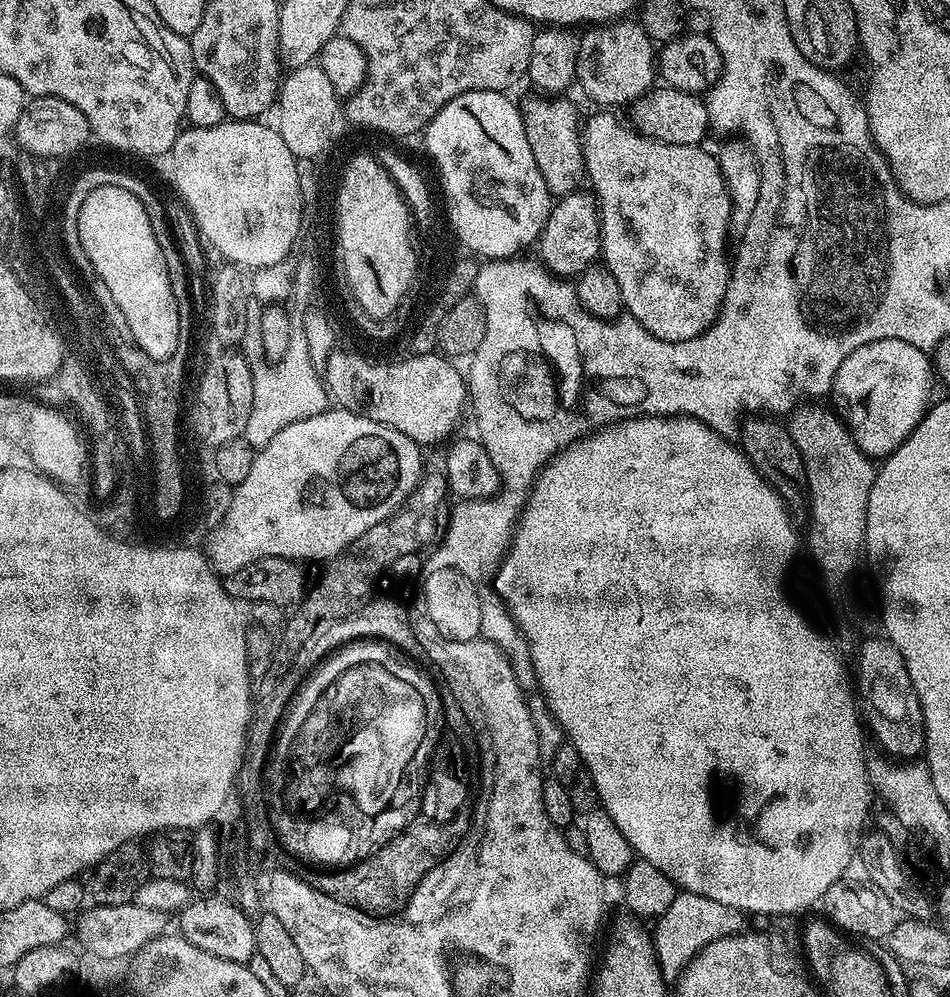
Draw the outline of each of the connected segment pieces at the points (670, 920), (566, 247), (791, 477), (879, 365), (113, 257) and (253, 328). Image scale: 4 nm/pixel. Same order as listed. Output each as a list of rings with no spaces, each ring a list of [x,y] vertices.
[[[685,891],[677,894],[674,902],[670,902],[670,910],[666,910],[666,914],[655,921],[656,932],[654,928],[656,961],[660,964],[660,973],[664,975],[665,981],[678,981],[688,964],[710,942],[745,931],[744,920],[745,913],[730,906],[722,906],[722,902],[714,902],[714,898]]]
[[[577,190],[568,196],[559,197],[553,203],[546,218],[546,226],[540,231],[538,249],[539,263],[543,264],[557,278],[575,278],[586,269],[593,267],[601,255],[600,217],[595,199]]]
[[[750,418],[742,426],[738,444],[754,470],[769,486],[774,489],[781,500],[784,501],[789,513],[793,517],[807,513],[810,508],[808,499],[808,472],[804,469],[804,459],[794,442],[794,438],[788,433],[783,423],[779,424],[776,418]]]
[[[879,340],[866,346],[858,346],[848,355],[846,362],[838,366],[831,395],[836,396],[835,411],[847,424],[848,431],[852,433],[857,446],[868,456],[886,458],[908,437],[909,432],[922,422],[933,399],[932,380],[934,381],[934,364],[925,349],[901,340]]]
[[[117,188],[88,196],[88,205],[80,212],[78,238],[86,258],[106,282],[106,290],[114,294],[118,310],[126,314],[137,345],[152,352],[153,358],[164,358],[168,344],[176,344],[176,320],[168,313],[168,280],[162,279],[162,254],[157,251],[154,230],[149,228],[148,218],[136,216],[136,201]]]
[[[249,306],[246,310],[246,334],[242,354],[247,357],[252,367],[254,378],[254,406],[250,406],[250,419],[246,422],[246,430],[242,439],[254,449],[262,449],[278,430],[290,426],[290,422],[302,422],[302,418],[310,418],[314,414],[327,412],[330,397],[321,373],[310,362],[310,350],[306,350],[306,334],[302,334],[299,326],[293,327],[290,334],[290,350],[277,366],[273,366],[264,357],[262,338],[260,337],[261,309]]]

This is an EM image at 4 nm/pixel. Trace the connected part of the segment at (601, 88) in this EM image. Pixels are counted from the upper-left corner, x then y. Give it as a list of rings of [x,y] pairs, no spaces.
[[[621,18],[603,26],[592,26],[580,36],[576,79],[596,106],[628,104],[649,95],[658,76],[658,48],[644,27],[632,18]]]

